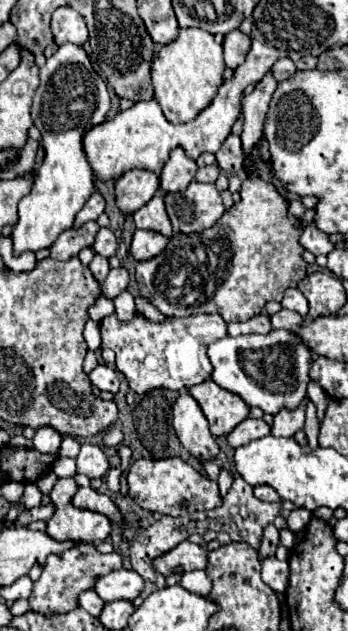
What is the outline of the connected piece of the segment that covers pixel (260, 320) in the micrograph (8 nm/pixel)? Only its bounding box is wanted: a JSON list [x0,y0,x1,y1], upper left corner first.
[228,315,272,337]

